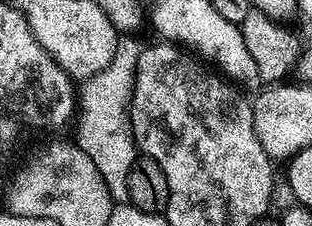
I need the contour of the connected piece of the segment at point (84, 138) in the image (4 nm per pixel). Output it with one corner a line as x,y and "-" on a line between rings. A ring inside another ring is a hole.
122,38
115,49
115,57
111,65
107,65
107,69
103,69
98,75
92,75
91,78
84,80
79,87
79,118
76,120
79,146
87,153
87,157
91,157
91,161
95,161
95,169
99,169
99,177
103,177
114,201
128,200
129,174
139,158
137,142
133,139
133,130
129,120
129,102
133,92
133,75
137,72
137,59
141,56
142,48
137,47
133,39
136,38

